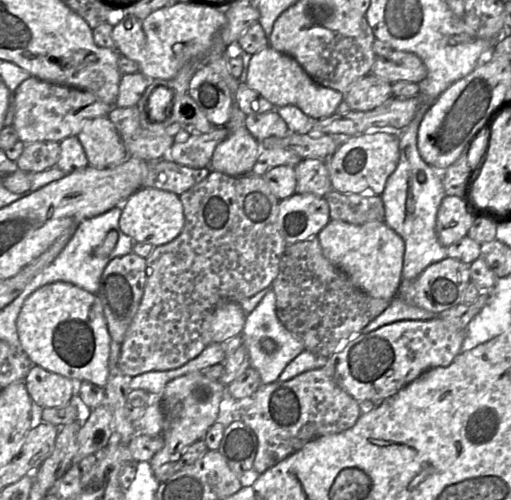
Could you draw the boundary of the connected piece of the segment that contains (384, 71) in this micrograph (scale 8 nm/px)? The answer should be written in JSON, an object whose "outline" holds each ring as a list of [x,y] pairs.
{"outline":[[[393,50],[388,56],[376,57],[369,74],[390,83],[397,81],[419,83],[426,77],[427,69],[414,53]]]}

